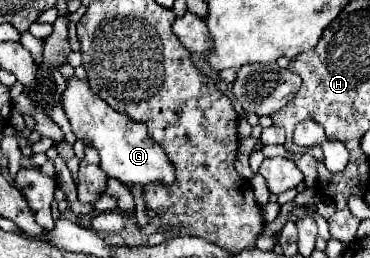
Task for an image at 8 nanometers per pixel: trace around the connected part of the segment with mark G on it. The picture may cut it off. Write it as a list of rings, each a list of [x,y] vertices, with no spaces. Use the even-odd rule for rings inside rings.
[[[76,76],[66,80],[66,90],[62,92],[62,108],[66,112],[66,118],[70,120],[72,132],[78,140],[82,140],[86,146],[96,148],[100,154],[100,168],[110,176],[124,184],[140,184],[146,186],[148,182],[162,180],[164,184],[174,182],[174,168],[170,160],[166,158],[160,144],[156,144],[146,124],[134,122],[122,112],[116,112],[112,106],[108,106],[100,96],[96,96],[90,90],[90,84],[86,80],[80,80]]]

